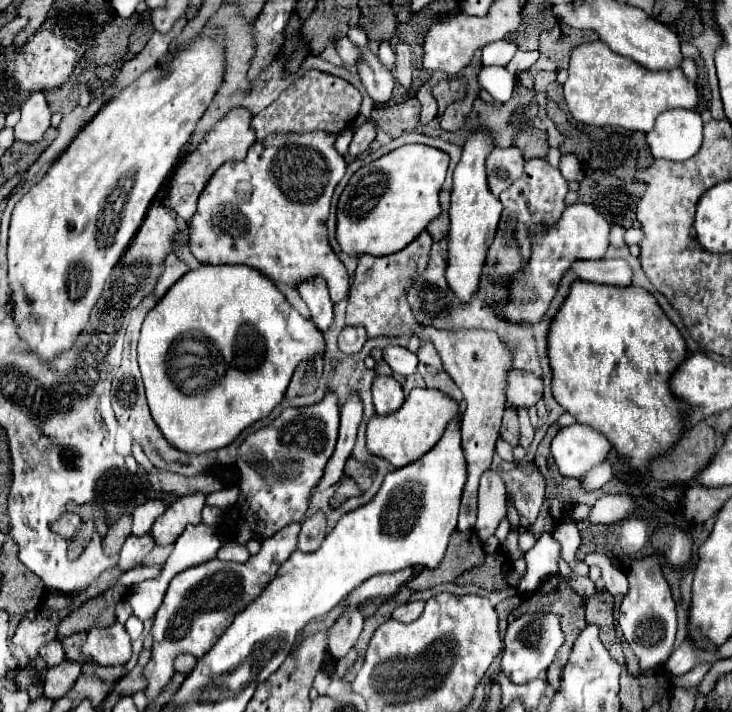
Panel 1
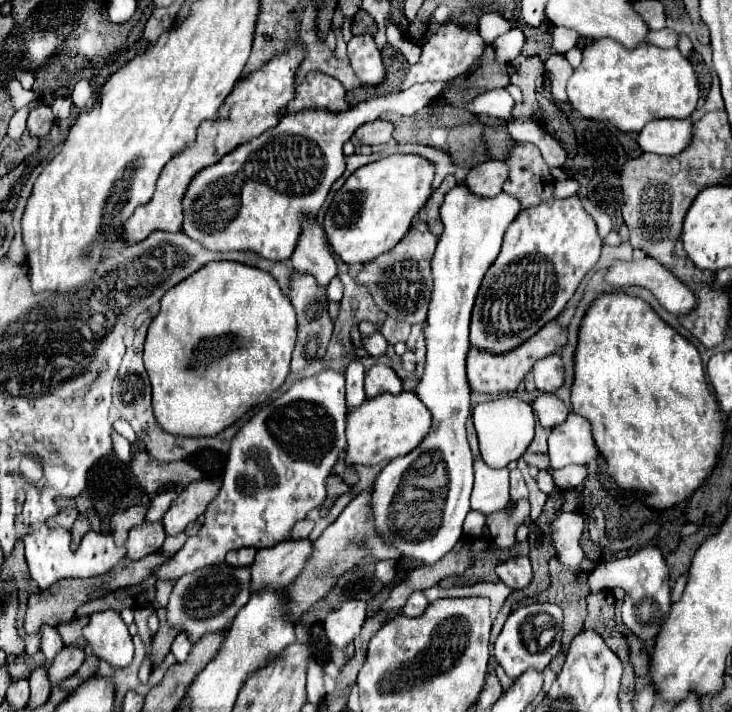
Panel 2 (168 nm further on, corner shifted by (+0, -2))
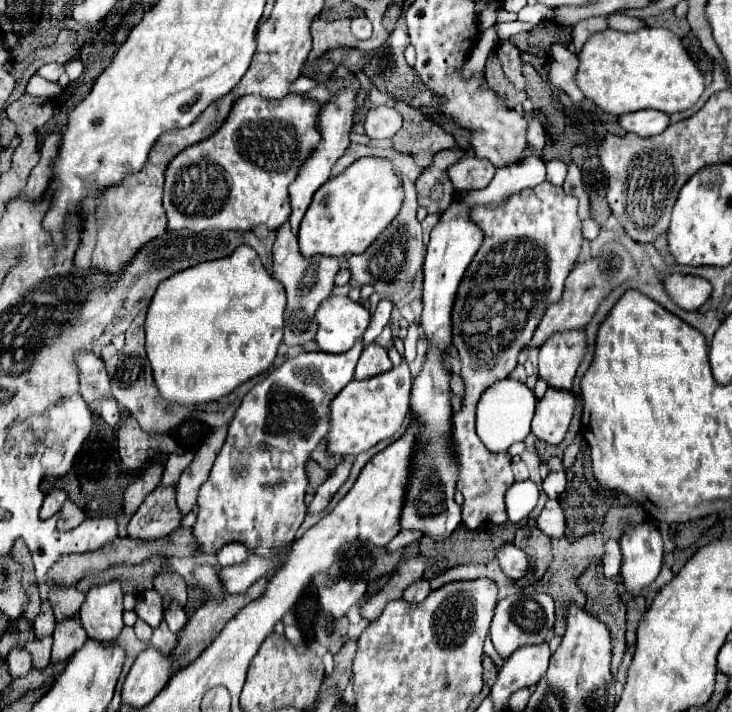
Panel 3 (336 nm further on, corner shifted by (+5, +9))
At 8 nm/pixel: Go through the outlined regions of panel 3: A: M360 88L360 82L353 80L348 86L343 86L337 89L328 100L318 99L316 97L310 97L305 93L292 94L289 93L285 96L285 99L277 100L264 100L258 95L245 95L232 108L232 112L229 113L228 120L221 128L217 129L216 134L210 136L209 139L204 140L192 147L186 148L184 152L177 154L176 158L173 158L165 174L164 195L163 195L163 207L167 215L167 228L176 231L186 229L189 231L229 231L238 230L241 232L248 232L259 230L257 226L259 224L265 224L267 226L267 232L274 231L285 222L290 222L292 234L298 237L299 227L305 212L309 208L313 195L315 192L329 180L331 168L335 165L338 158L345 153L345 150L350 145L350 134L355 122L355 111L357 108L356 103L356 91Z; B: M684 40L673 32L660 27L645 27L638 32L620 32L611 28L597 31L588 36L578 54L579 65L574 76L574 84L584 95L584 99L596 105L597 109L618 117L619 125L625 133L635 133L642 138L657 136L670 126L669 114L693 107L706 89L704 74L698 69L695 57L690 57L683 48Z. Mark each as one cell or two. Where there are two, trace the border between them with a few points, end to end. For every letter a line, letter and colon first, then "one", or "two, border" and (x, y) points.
A: two, border (327, 100), (316, 121), (321, 139), (287, 187), (289, 220)
B: two, border (668, 114), (660, 109), (643, 108), (618, 117)

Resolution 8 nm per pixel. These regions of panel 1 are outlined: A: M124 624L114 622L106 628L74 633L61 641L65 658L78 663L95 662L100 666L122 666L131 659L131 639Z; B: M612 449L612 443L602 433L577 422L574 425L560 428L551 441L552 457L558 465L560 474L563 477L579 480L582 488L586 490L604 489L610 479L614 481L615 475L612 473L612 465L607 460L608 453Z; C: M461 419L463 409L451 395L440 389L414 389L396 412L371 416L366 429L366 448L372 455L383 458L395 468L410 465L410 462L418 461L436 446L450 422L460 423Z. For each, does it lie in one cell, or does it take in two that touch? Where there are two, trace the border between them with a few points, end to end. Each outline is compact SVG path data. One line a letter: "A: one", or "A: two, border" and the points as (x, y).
A: two, border (87, 632), (85, 641), (81, 646), (81, 652), (91, 661)
B: two, border (606, 460), (594, 466), (579, 480)
C: one

